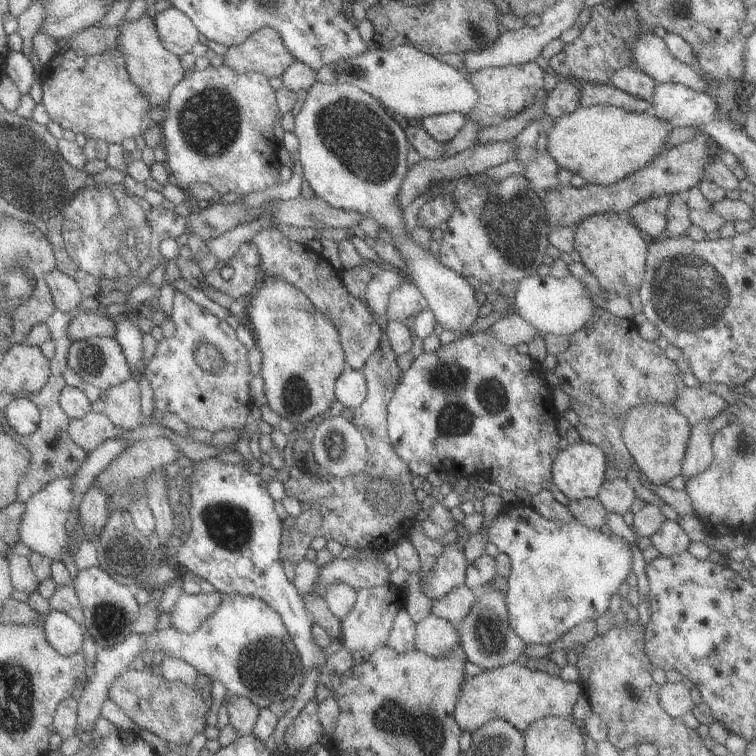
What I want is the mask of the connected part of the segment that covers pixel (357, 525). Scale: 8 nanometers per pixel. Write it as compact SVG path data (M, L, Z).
M381 336L377 350L367 358L363 368L360 368L366 384L365 400L355 408L343 407L340 414L363 437L367 449L367 462L363 470L353 476L333 478L320 467L304 467L301 463L301 476L282 482L284 496L309 504L308 510L301 511L298 516L287 515L281 521L278 556L282 563L291 562L296 565L304 558L305 550L315 537L337 541L347 548L375 550L375 540L383 540L389 532L400 532L401 536L405 536L412 525L414 516L420 509L420 503L413 494L415 490L411 486L409 472L412 468L393 452L386 434L385 408L395 384L401 378L395 357L386 336Z

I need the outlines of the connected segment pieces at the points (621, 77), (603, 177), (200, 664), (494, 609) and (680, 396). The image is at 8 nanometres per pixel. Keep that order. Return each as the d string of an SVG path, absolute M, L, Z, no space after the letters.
M623 66L623 68L614 70L609 76L608 83L621 92L648 101L651 100L653 88L656 84L650 76L641 70L637 70L637 68L631 68L631 66Z
M598 104L595 106L578 106L573 112L564 114L554 120L547 130L545 152L559 168L569 170L580 176L587 183L609 185L621 180L629 173L639 170L663 150L672 126L665 120L651 116L649 111L627 112L622 108Z
M221 593L219 606L195 632L179 633L172 628L148 633L132 632L123 642L101 648L95 656L93 674L82 683L81 697L76 700L76 733L92 731L109 684L117 674L130 667L131 660L143 650L187 662L199 675L209 678L211 682L221 682L229 694L243 696L259 709L274 702L290 701L305 675L281 617L272 608L259 598Z
M475 591L475 603L469 612L455 624L465 661L475 664L482 671L515 663L517 656L523 653L525 642L507 624L507 606L502 592Z
M683 387L678 389L673 408L687 420L689 426L693 426L699 420L710 420L717 416L728 404L707 389L701 387Z

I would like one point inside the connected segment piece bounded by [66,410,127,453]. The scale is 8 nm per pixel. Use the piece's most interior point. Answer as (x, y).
(94, 428)

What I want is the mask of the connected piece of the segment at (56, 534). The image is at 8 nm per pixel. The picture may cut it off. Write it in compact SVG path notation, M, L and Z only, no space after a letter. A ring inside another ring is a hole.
M73 476L52 480L25 502L23 514L17 526L17 534L18 541L23 546L27 546L31 553L40 554L49 560L59 560L67 568L73 580L78 568L73 562L72 551L67 548L67 525L65 524L72 509L72 500L78 497L77 492L73 491L71 486L71 478Z

